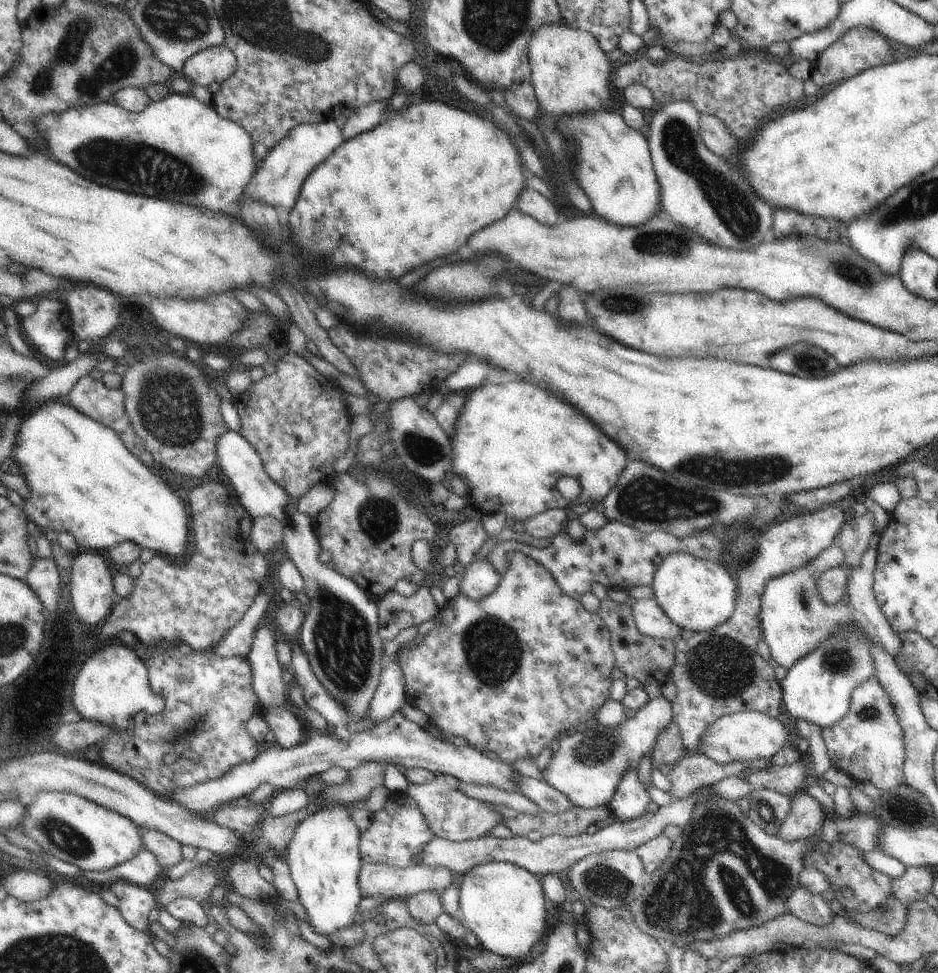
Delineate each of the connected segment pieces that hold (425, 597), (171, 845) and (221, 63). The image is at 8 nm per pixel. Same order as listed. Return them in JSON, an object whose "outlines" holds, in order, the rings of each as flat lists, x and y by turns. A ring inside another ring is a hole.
{"outlines":[[[422,586,412,596,407,597,392,588,376,601,379,610,379,633,383,643,394,640,409,626,420,626,434,619,440,612,429,589]],[[138,827,143,842,143,848,150,851,164,873,174,868,181,860,182,845,175,838,168,836,165,832,148,827]],[[224,44,210,47,192,55,182,66,179,75,191,81,193,86,204,86,228,80,237,69,237,58]]]}

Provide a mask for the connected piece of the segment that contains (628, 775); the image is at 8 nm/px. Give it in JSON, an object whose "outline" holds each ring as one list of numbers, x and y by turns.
{"outline":[[630,767,625,770,616,792,609,802,615,810,617,821,630,820,642,816,651,798,639,777,638,768]]}

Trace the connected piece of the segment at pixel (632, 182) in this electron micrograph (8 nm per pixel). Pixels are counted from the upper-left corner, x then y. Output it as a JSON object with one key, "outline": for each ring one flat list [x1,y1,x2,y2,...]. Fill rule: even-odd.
{"outline":[[602,109,601,111,588,111,581,115,570,115,569,118,562,118,557,124,560,134,566,137,573,137,577,141,577,147,572,150,575,167,573,172,577,182,591,202,592,213,608,222,623,226,640,226,646,220,654,218,662,212,658,212,661,200,661,188,654,172,654,165,651,157,651,150,648,139,640,131,630,128,621,114]]}

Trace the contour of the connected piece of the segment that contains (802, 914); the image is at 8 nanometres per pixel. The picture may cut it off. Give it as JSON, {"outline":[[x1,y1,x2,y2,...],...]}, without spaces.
{"outline":[[798,884,785,902,786,910,796,918,822,928,833,919,833,910,824,897,825,895,813,894,807,886]]}

